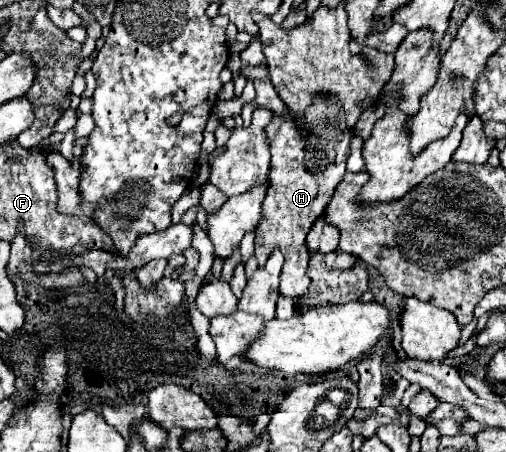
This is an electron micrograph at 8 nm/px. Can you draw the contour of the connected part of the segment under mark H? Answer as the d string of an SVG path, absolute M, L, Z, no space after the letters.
M314 98L314 106L306 112L308 124L298 130L290 114L284 118L274 116L268 126L268 138L272 144L272 168L270 168L270 188L262 204L262 220L256 228L256 260L260 266L270 258L274 250L280 250L286 258L280 276L280 294L292 300L308 294L310 278L306 274L310 252L306 248L306 234L312 224L324 214L328 202L332 200L336 184L346 172L348 144L352 132L346 128L344 112L334 98Z

